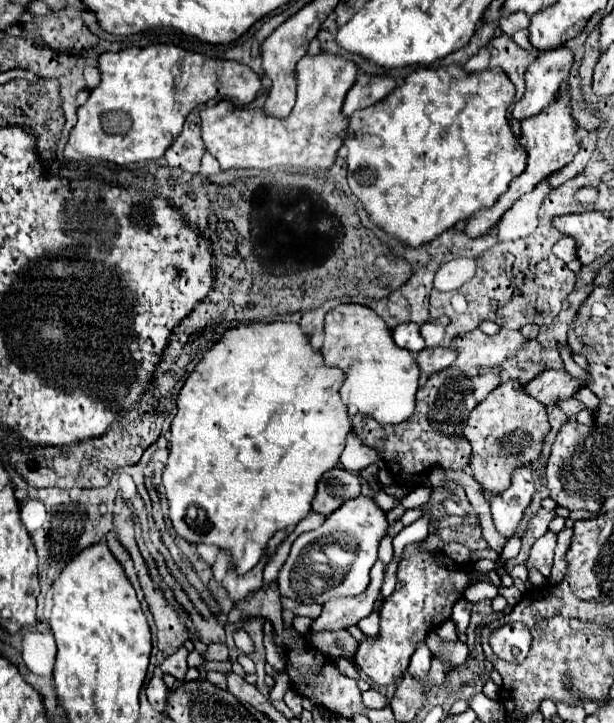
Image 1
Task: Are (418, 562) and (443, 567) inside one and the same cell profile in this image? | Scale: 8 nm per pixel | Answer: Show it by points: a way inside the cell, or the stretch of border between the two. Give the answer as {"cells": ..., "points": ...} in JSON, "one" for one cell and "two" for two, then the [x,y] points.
{"cells":"one","points":[[421,555]]}

